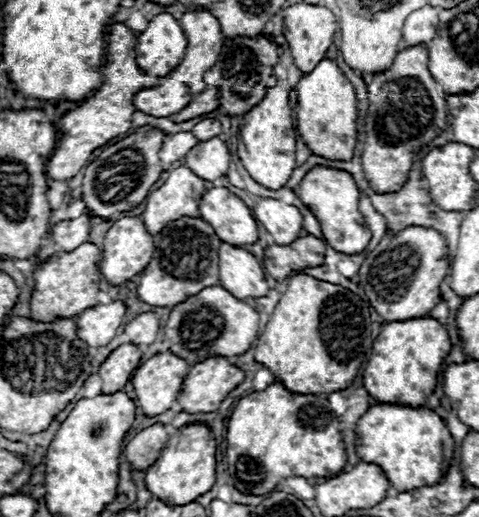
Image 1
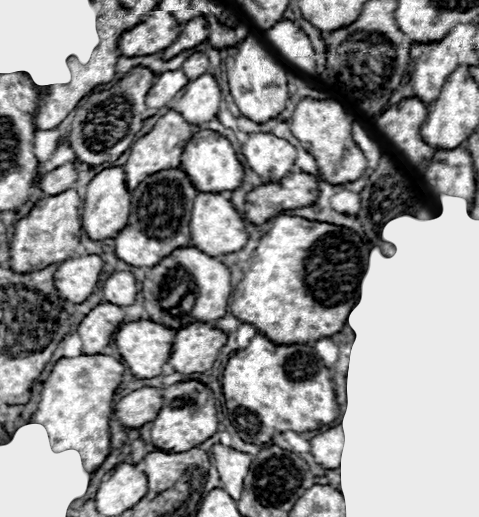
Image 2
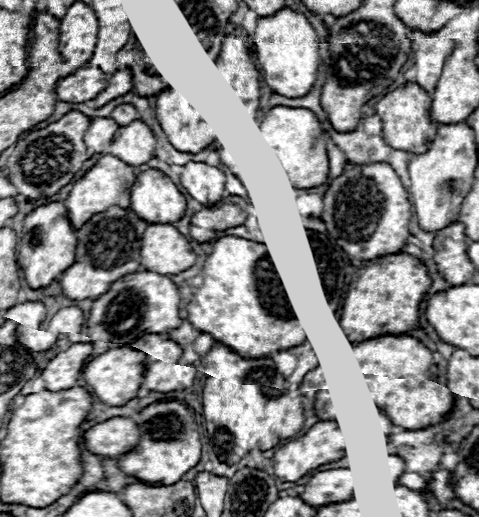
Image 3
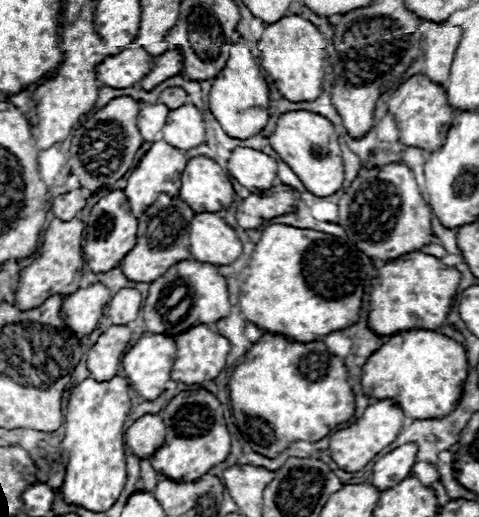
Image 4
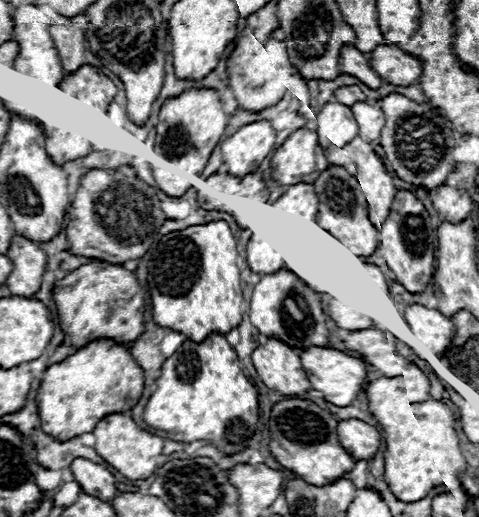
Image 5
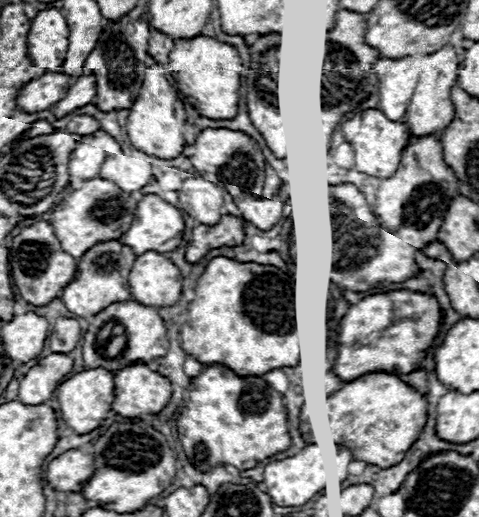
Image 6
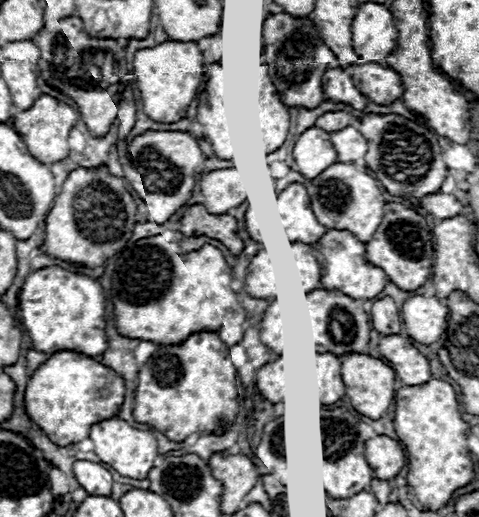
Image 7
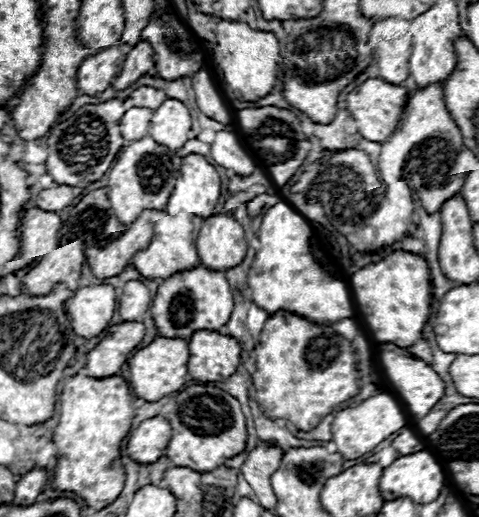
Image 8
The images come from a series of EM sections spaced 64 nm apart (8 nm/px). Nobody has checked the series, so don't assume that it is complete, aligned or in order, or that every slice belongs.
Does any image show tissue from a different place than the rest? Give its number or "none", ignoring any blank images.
none

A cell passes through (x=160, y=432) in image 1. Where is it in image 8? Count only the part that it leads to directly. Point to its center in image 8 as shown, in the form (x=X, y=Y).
(x=148, y=443)

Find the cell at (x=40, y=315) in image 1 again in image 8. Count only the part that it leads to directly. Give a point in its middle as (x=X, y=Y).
(x=63, y=259)

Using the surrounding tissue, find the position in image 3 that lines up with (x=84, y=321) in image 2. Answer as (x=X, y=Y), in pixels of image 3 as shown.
(x=48, y=363)

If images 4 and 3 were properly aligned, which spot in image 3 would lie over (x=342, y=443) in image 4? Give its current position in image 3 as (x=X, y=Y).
(x=285, y=453)

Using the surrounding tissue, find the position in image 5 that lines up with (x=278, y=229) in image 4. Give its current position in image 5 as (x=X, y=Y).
(x=219, y=226)

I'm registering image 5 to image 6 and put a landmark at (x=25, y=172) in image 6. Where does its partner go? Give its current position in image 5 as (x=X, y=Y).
(x=420, y=136)

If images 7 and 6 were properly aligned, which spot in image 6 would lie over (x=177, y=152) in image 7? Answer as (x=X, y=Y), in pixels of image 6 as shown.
(x=214, y=149)

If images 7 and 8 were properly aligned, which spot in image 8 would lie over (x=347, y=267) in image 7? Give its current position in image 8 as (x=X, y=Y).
(x=170, y=244)

